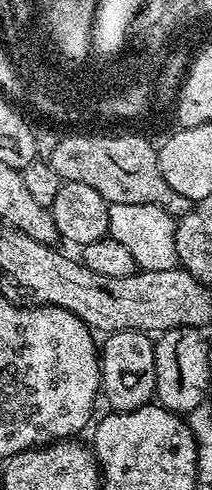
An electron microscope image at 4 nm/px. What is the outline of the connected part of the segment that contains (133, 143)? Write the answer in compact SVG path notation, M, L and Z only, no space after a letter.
M72 132L70 136L64 137L48 156L48 161L54 172L57 172L61 181L78 182L87 184L100 196L111 204L150 204L158 205L175 218L181 218L193 213L194 203L186 196L181 196L170 188L166 178L162 176L161 166L158 164L159 151L152 146L145 135L131 133L113 134L84 134L88 132Z

